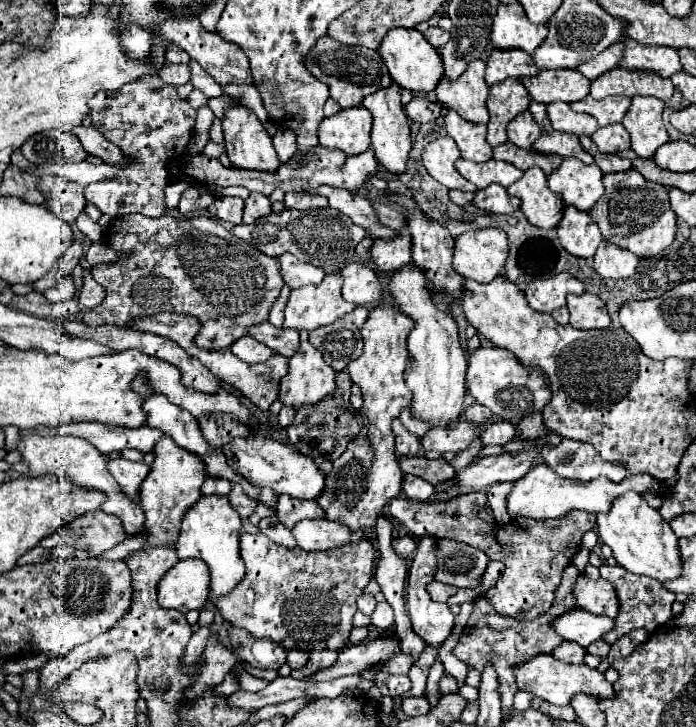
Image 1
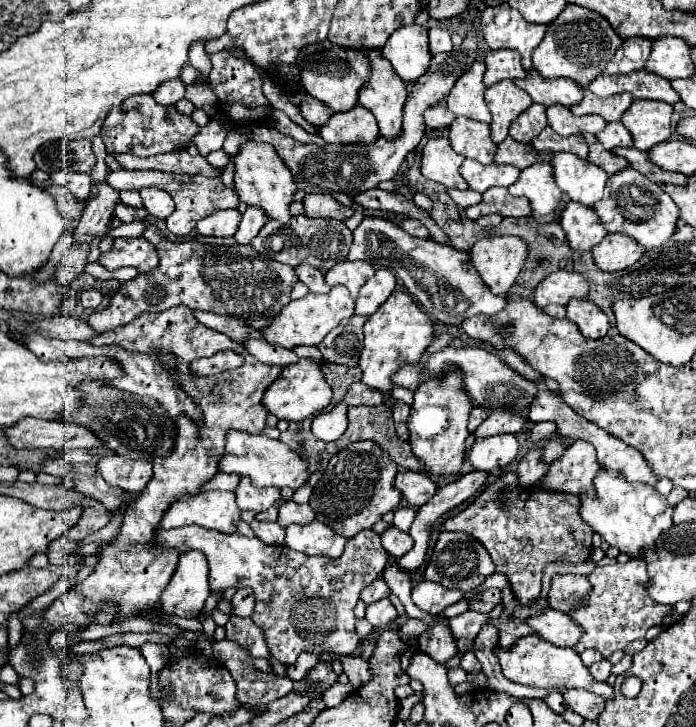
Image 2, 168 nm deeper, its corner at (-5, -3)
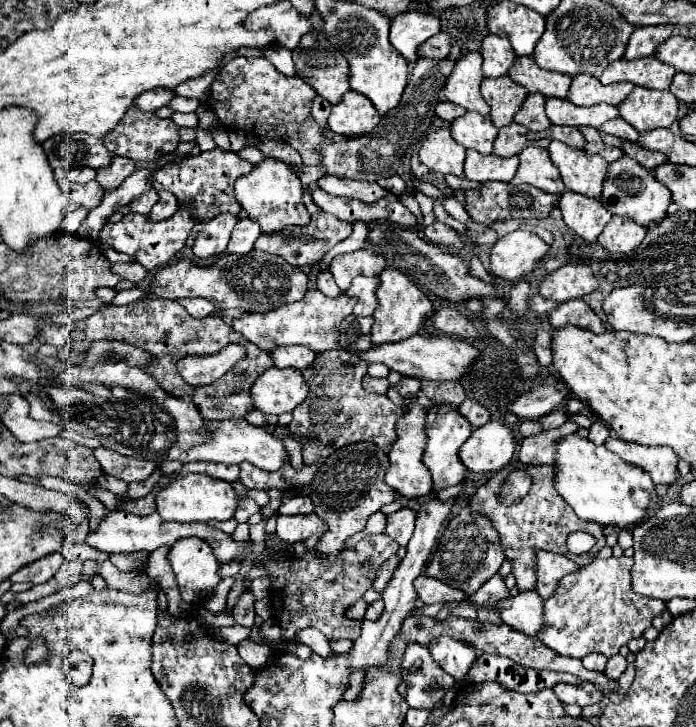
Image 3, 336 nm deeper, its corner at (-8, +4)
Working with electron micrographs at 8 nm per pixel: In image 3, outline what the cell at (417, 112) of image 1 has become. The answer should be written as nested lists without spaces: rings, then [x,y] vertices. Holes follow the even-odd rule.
[[[439,102],[437,108],[435,108],[435,112],[437,112],[437,116],[441,120],[447,120],[447,122],[453,122],[457,116],[465,114],[465,110],[461,106],[453,104],[453,102]]]

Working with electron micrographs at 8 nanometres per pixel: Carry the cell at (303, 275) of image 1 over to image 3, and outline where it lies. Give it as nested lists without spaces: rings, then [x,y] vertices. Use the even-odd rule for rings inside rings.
[[[323,270],[323,272],[317,276],[317,288],[319,288],[325,296],[341,294],[341,290],[339,290],[339,288],[337,288],[337,284],[333,282],[333,276],[329,274],[329,270]]]

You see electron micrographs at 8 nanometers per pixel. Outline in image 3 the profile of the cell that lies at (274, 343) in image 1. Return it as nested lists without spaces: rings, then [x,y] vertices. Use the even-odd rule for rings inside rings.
[[[183,298],[183,300],[179,300],[183,306],[185,306],[185,310],[193,316],[193,318],[205,318],[205,316],[211,316],[211,314],[215,314],[215,312],[219,312],[219,308],[213,304],[213,302],[207,302],[207,300],[203,300],[203,298]]]

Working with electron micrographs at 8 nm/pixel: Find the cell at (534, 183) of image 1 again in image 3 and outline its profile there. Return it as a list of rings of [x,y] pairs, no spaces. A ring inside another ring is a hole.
[[[535,146],[525,148],[523,154],[519,156],[519,160],[521,160],[521,164],[519,164],[519,170],[517,170],[515,178],[511,180],[511,184],[517,186],[517,184],[527,182],[539,190],[555,194],[557,200],[563,196],[565,184],[545,148],[535,148]]]

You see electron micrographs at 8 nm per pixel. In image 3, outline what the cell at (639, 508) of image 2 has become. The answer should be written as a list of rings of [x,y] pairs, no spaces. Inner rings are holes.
[[[577,434],[565,436],[557,444],[555,454],[555,488],[583,520],[597,522],[601,526],[613,526],[615,530],[633,530],[639,522],[653,516],[659,508],[659,494],[649,474],[629,462],[621,460],[605,446],[595,446],[587,438]]]

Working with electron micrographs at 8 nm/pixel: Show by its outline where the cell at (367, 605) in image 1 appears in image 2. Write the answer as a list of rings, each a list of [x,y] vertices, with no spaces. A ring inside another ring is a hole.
[[[376,579],[376,581],[372,581],[370,585],[366,585],[366,587],[362,589],[360,599],[362,599],[366,605],[370,605],[370,603],[376,603],[376,601],[388,597],[388,595],[390,595],[390,587],[386,585],[386,581],[384,581],[384,579]]]

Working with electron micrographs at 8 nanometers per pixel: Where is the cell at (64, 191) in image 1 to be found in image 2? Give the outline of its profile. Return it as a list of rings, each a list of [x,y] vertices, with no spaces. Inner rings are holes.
[[[54,173],[52,179],[64,187],[68,187],[78,199],[86,201],[88,195],[90,195],[90,183],[92,183],[92,177],[90,175],[84,175],[84,173]]]

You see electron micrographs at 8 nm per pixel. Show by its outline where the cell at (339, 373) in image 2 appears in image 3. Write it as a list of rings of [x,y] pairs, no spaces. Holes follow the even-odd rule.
[[[325,350],[325,352],[317,354],[315,366],[309,366],[303,372],[311,390],[309,390],[307,400],[299,406],[299,412],[293,412],[293,420],[289,424],[289,430],[295,436],[299,436],[303,442],[303,464],[305,466],[313,466],[313,464],[319,466],[337,448],[343,448],[353,442],[369,440],[369,442],[381,446],[383,450],[389,450],[393,446],[393,442],[397,440],[395,426],[397,426],[397,420],[403,418],[405,412],[401,406],[395,406],[387,396],[371,394],[361,388],[361,378],[367,374],[367,368],[369,368],[369,362],[365,362],[357,354],[349,354],[347,350]]]

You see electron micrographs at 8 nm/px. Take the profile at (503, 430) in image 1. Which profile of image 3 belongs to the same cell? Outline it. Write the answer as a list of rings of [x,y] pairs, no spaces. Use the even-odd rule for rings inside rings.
[[[491,420],[473,430],[471,438],[459,448],[459,458],[471,472],[497,472],[511,462],[515,446],[513,430],[499,420]]]

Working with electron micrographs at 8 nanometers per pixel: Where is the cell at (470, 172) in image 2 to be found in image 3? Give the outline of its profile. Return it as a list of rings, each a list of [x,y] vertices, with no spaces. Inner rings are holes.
[[[467,150],[465,158],[465,176],[475,182],[489,182],[489,180],[501,180],[501,182],[511,182],[519,166],[519,158],[501,158],[495,154],[483,156],[477,150]]]

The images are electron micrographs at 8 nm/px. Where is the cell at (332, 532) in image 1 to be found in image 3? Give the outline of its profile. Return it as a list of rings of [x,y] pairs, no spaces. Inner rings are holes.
[[[315,514],[309,516],[279,516],[277,520],[277,536],[289,544],[317,536],[321,538],[329,526],[317,518]]]

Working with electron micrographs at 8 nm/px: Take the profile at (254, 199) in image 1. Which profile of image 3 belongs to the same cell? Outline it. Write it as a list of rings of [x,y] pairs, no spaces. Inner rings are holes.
[[[241,218],[241,220],[237,220],[237,224],[233,228],[233,234],[231,234],[231,240],[229,240],[229,246],[225,252],[247,254],[253,250],[253,244],[259,236],[261,236],[259,224],[253,222],[251,218]]]

